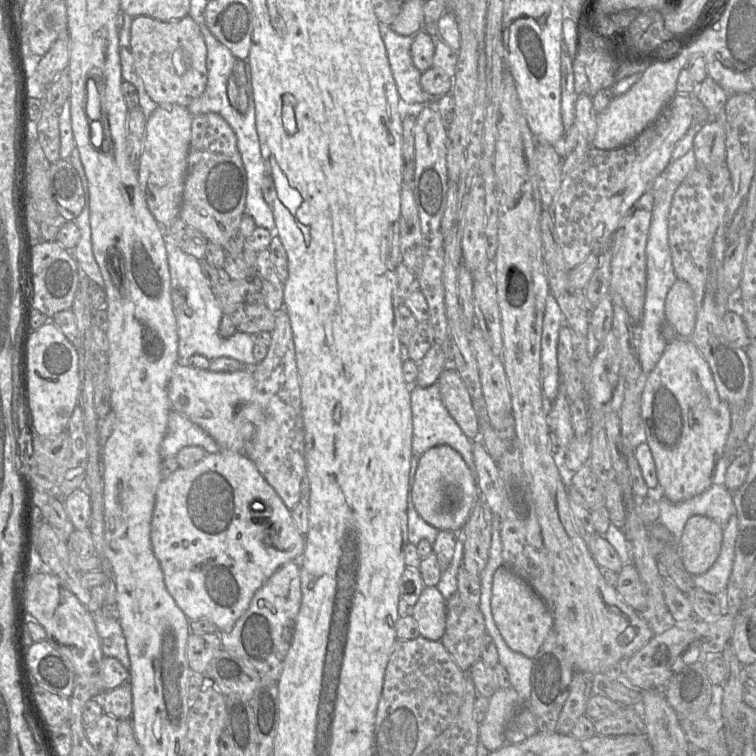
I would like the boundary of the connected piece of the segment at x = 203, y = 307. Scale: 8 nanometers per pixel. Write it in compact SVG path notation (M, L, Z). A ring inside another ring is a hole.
M165 233L164 243L170 273L171 302L177 323L180 362L185 362L193 355L203 355L210 361L228 357L241 362L245 367L253 368L257 363L253 355L254 341L251 335L237 331L228 338L220 336L219 326L224 313L202 272L199 260L183 252Z

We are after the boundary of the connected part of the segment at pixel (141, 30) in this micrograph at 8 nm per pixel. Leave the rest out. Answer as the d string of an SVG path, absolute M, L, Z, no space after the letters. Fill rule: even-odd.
M189 15L172 21L135 16L130 26L128 49L135 71L155 103L187 107L204 91L207 83L207 48L199 26Z

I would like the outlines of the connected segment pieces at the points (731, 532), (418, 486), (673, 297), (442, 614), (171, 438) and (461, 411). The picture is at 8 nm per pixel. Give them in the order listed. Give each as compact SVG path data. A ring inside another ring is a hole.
M733 514L723 529L721 549L716 561L704 574L692 576L695 587L716 597L721 594L726 594L727 584L734 562L737 527L737 516Z
M448 445L430 448L419 456L412 489L412 502L418 515L438 531L459 533L480 497L475 474L461 455Z
M676 279L665 299L665 315L676 335L690 338L696 322L694 294L687 282Z
M424 587L418 601L411 608L420 636L441 641L446 628L446 600L436 587Z
M171 411L167 432L160 447L160 456L162 460L175 457L182 448L187 446L201 447L207 454L215 454L221 451L215 440L199 426L182 414Z
M445 369L438 379L443 405L463 433L473 442L479 441L479 419L469 392L455 369Z

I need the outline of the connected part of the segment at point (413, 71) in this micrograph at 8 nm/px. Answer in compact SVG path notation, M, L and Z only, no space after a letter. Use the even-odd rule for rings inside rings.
M379 22L379 32L384 42L389 66L397 87L398 95L406 103L435 102L432 98L443 95L430 95L426 93L420 84L421 73L413 64L411 57L411 45L415 35L403 36L397 34L389 25Z

